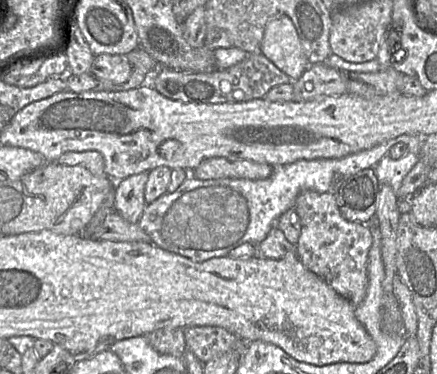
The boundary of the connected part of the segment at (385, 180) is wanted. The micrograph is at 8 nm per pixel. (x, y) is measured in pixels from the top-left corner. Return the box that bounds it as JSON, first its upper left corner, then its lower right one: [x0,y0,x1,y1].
[374,152,418,196]

